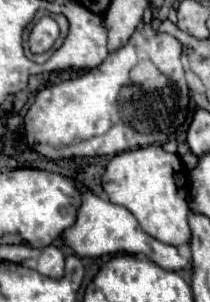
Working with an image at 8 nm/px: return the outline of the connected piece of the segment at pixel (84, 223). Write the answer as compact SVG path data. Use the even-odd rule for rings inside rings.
M86 191L82 193L82 205L76 217L76 223L64 231L64 243L78 255L78 257L100 257L100 255L116 255L116 253L134 253L134 255L144 255L158 263L160 267L168 271L180 271L188 265L184 257L178 255L176 247L166 245L162 241L156 241L148 233L142 231L138 225L136 217L120 205L114 205L110 201L100 199L98 195Z

